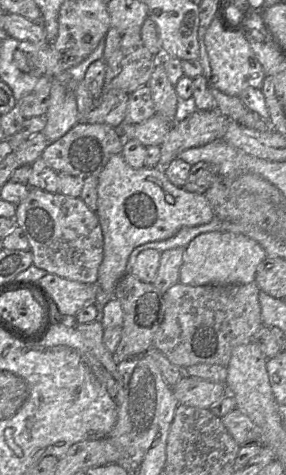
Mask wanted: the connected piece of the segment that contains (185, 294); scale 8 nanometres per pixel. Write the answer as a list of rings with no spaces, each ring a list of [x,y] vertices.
[[[255,282],[204,286],[174,284],[163,293],[164,319],[154,336],[153,348],[182,370],[200,363],[227,367],[233,349],[251,342],[252,336],[263,326],[260,291]]]

